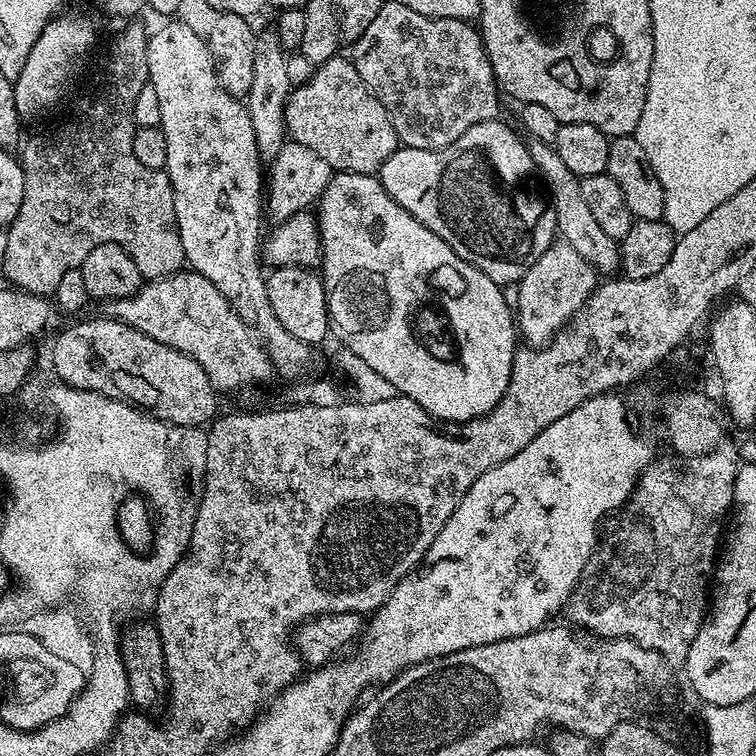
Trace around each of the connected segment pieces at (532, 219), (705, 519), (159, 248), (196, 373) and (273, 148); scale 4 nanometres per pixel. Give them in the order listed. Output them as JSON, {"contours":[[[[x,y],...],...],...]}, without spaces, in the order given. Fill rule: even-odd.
{"contours":[[[[497,118],[478,122],[474,126],[470,126],[470,130],[466,130],[466,134],[462,134],[462,138],[458,138],[458,142],[450,142],[450,146],[446,146],[442,150],[397,147],[396,152],[390,154],[390,158],[386,158],[386,162],[380,168],[378,179],[386,190],[386,194],[390,194],[390,198],[394,198],[394,202],[398,202],[398,206],[402,206],[402,210],[406,210],[414,218],[418,218],[418,222],[422,222],[422,226],[434,230],[434,234],[438,234],[438,238],[442,238],[442,242],[450,245],[454,254],[458,254],[458,258],[462,258],[473,264],[478,270],[482,270],[486,274],[486,278],[490,278],[494,283],[505,286],[517,283],[525,270],[538,258],[542,258],[544,251],[557,239],[558,233],[556,230],[556,215],[552,213],[549,197],[538,179],[536,163],[530,158],[528,145],[523,139],[520,141],[515,132],[507,128],[502,120]]],[[[724,442],[701,456],[667,455],[661,460],[660,457],[653,459],[636,481],[636,489],[619,509],[617,516],[620,517],[608,532],[612,540],[601,539],[597,543],[592,559],[570,594],[566,613],[575,627],[615,640],[633,640],[657,652],[669,665],[680,666],[690,654],[690,646],[704,625],[710,604],[710,577],[732,511],[738,452]]],[[[63,123],[50,129],[49,132],[40,132],[37,136],[32,136],[27,140],[28,137],[23,141],[18,152],[18,159],[24,171],[22,210],[18,210],[18,218],[14,218],[14,222],[9,224],[6,229],[8,234],[6,258],[2,262],[4,276],[8,279],[5,281],[11,287],[21,288],[23,292],[29,292],[35,296],[51,297],[58,290],[58,281],[62,279],[62,274],[66,274],[66,270],[79,268],[80,263],[86,258],[86,254],[90,254],[90,250],[94,250],[94,246],[102,246],[103,244],[122,246],[122,250],[126,250],[130,254],[130,258],[134,258],[134,266],[138,266],[141,277],[145,281],[157,280],[181,271],[185,258],[182,250],[182,238],[178,234],[176,215],[174,214],[174,194],[167,172],[150,166],[142,166],[142,162],[138,162],[138,158],[134,158],[134,156],[120,156],[120,160],[128,160],[128,164],[120,164],[120,172],[112,172],[112,176],[108,176],[108,172],[100,172],[100,148],[96,148],[96,144],[92,144],[92,148],[72,148],[72,136],[68,136],[68,127]]],[[[111,318],[99,319],[84,320],[81,324],[70,325],[69,328],[64,326],[55,333],[56,341],[52,344],[52,368],[56,371],[55,379],[59,383],[125,401],[141,410],[147,410],[167,424],[177,424],[183,428],[199,428],[216,419],[218,393],[210,378],[206,378],[206,370],[202,370],[202,366],[198,366],[194,358],[162,342],[154,342],[154,338],[142,334],[142,330],[134,330],[134,326],[126,326]]],[[[274,30],[256,32],[254,46],[254,82],[250,82],[250,90],[246,97],[246,107],[250,114],[250,126],[254,128],[254,142],[260,151],[261,161],[270,162],[282,150],[286,143],[284,130],[284,107],[293,85],[286,75],[286,50],[281,47],[278,34]]]]}

